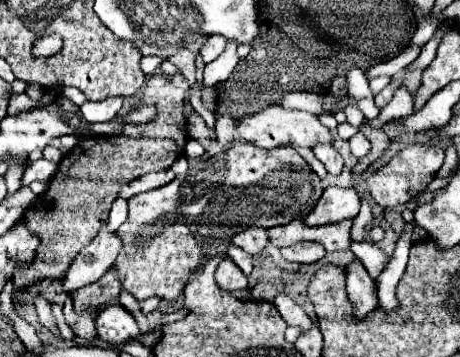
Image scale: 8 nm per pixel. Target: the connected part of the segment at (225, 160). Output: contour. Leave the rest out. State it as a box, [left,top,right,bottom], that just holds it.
[111,143,323,307]

